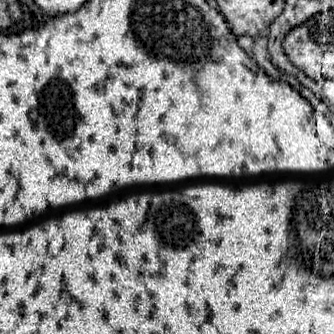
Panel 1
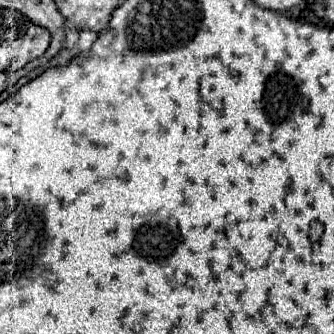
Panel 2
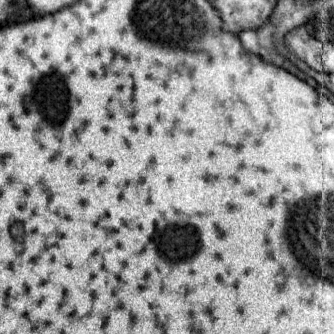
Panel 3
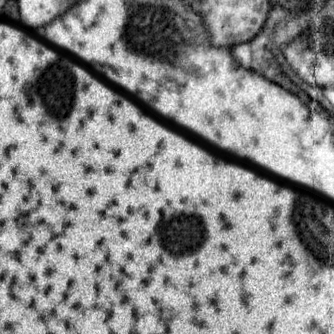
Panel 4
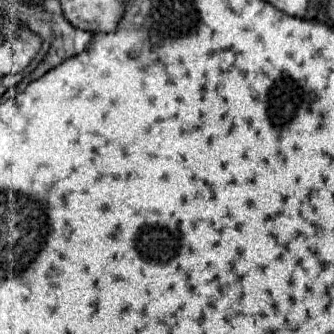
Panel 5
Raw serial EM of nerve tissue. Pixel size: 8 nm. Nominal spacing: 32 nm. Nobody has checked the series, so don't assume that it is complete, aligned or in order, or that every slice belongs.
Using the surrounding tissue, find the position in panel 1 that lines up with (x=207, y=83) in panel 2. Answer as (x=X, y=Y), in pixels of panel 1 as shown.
(x=128, y=95)

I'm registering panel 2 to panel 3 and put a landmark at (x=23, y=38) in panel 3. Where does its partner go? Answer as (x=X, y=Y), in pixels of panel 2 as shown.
(x=310, y=38)

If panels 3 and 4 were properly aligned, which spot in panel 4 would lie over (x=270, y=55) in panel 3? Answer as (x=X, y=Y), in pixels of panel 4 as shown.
(x=262, y=68)

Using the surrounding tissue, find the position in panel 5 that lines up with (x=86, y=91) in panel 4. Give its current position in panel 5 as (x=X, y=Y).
(x=254, y=103)

